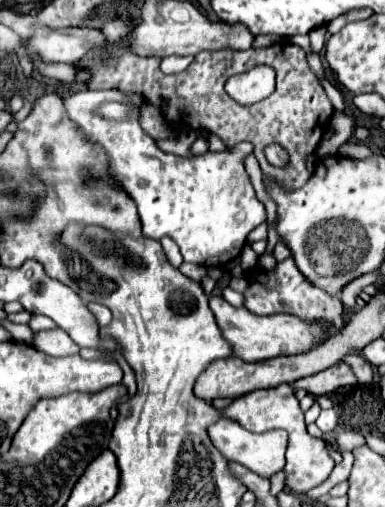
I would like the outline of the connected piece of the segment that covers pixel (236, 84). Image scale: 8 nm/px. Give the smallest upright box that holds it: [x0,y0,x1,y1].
[225,64,274,104]

